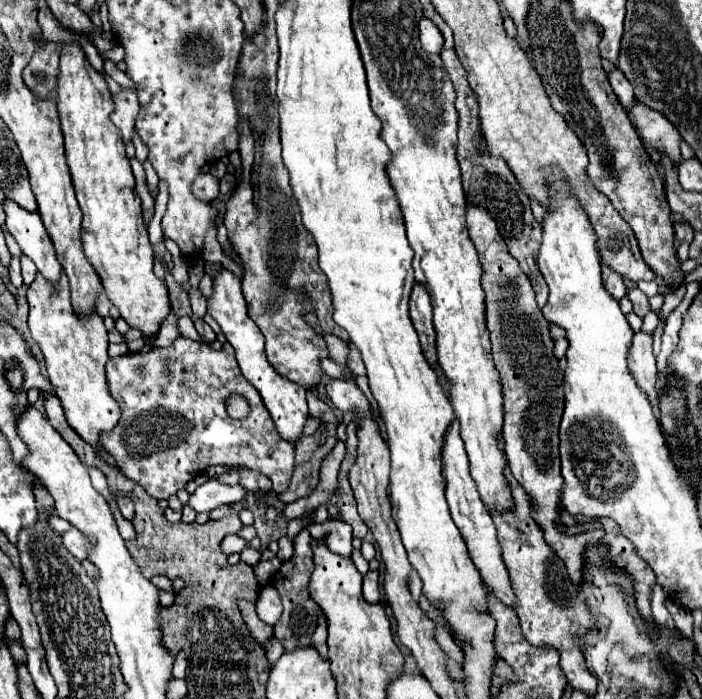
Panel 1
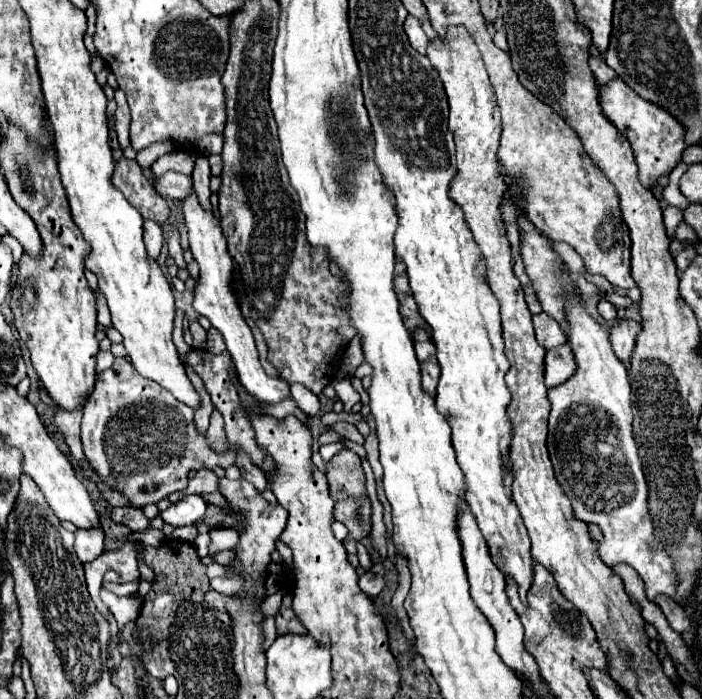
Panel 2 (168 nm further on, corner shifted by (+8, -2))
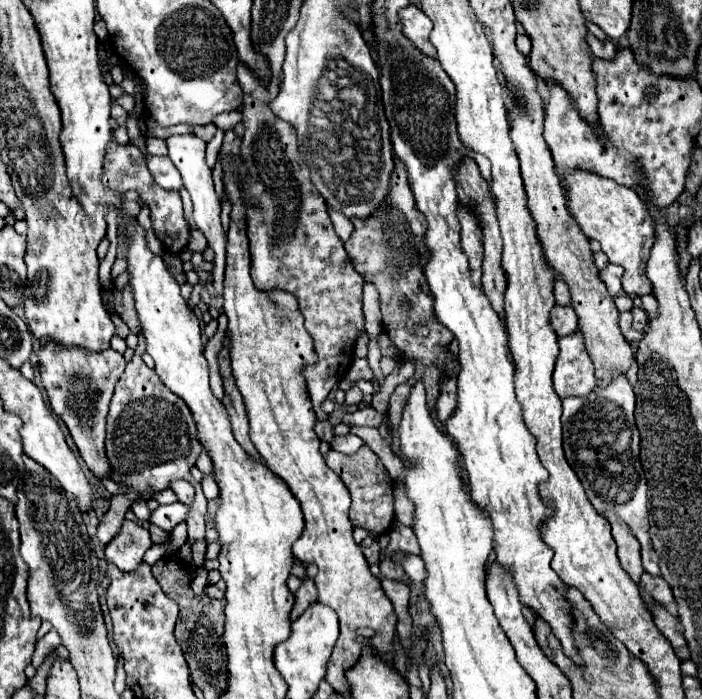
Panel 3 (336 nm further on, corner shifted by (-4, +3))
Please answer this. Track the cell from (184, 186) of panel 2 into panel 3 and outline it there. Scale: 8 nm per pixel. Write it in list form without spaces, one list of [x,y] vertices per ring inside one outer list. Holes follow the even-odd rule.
[[[146,154],[146,164],[148,164],[150,174],[154,176],[154,180],[162,188],[166,188],[166,190],[180,190],[182,188],[180,172],[178,172],[178,168],[172,164],[172,160],[168,156]]]

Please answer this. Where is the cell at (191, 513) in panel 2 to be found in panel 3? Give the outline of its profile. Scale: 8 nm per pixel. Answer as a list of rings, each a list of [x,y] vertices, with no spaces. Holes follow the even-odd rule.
[[[176,502],[176,504],[170,504],[170,506],[158,506],[152,514],[150,514],[150,524],[166,530],[166,532],[172,532],[172,528],[182,522],[186,518],[186,504],[182,502]]]

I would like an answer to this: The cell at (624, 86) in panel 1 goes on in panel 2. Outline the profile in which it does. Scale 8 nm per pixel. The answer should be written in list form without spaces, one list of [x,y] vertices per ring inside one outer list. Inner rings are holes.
[[[590,57],[590,69],[600,85],[608,85],[616,77],[616,73],[600,57]]]

